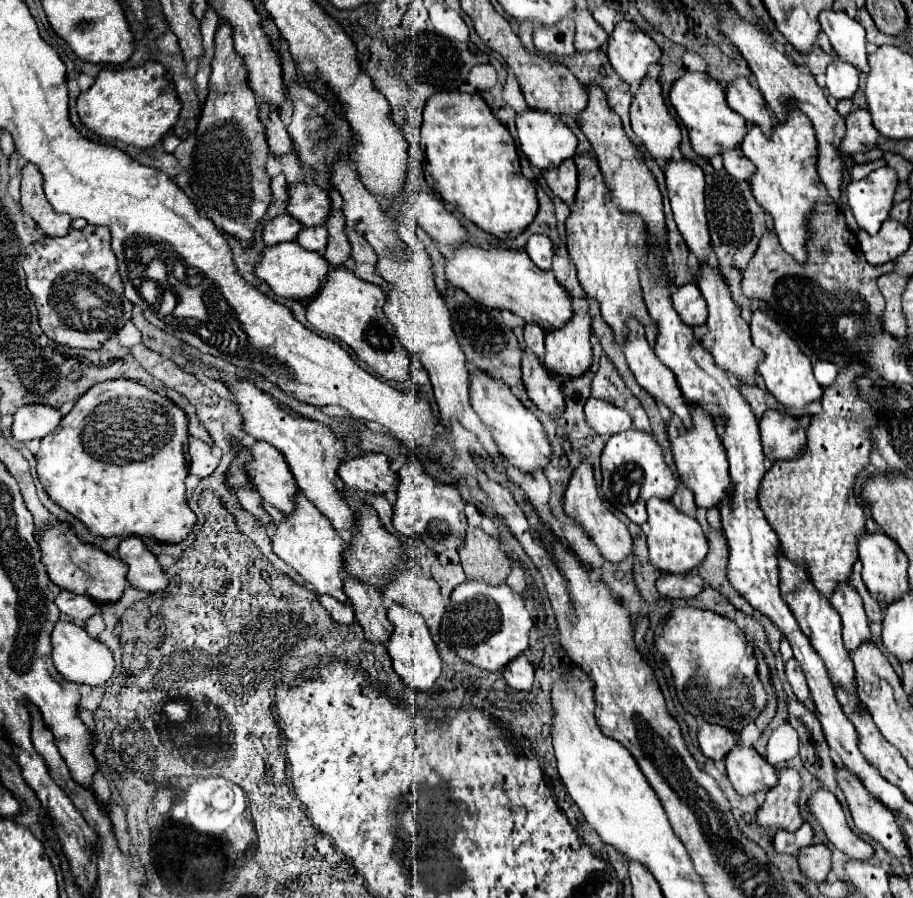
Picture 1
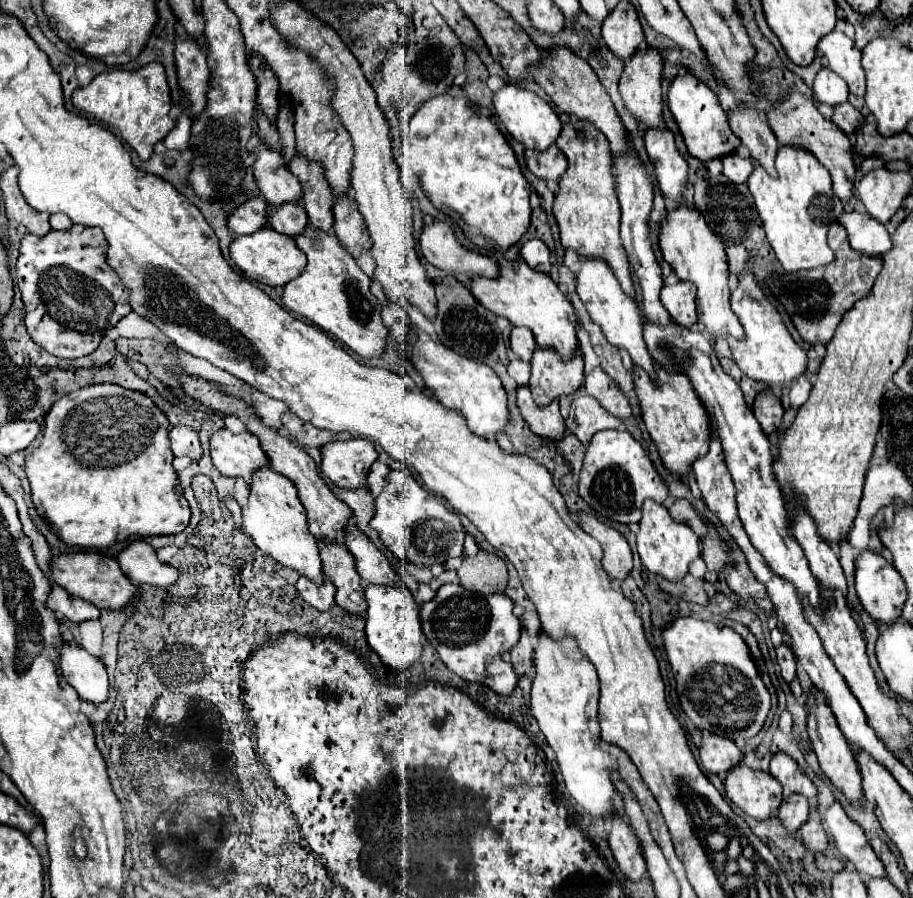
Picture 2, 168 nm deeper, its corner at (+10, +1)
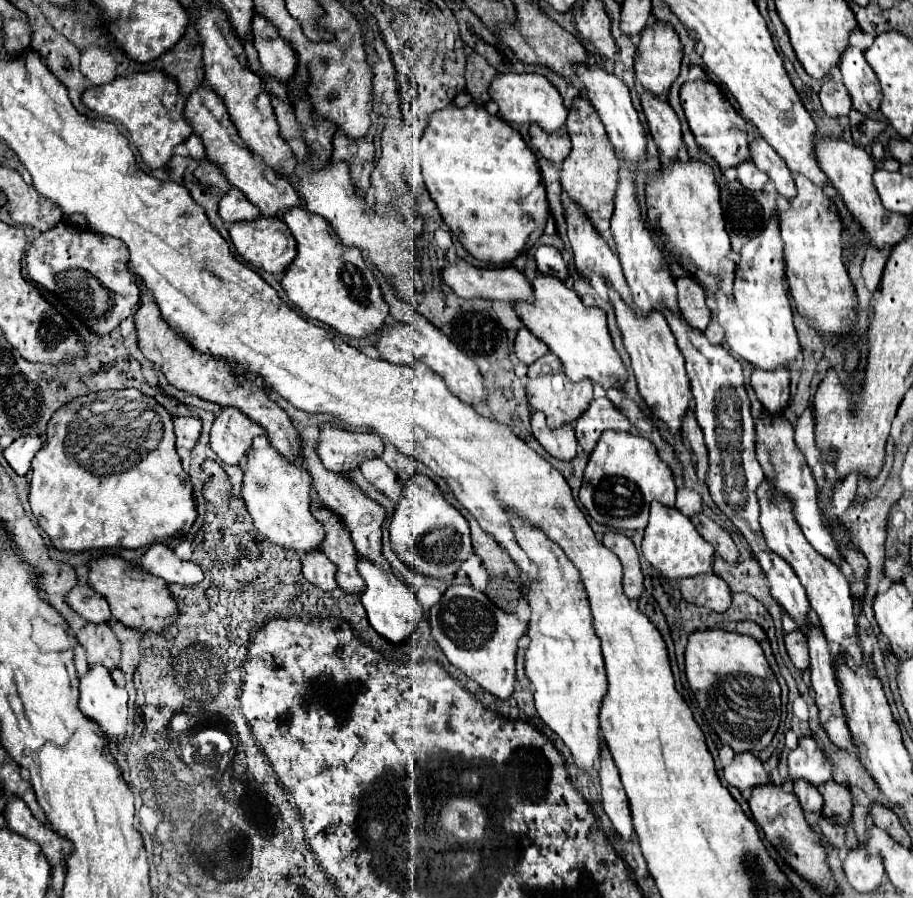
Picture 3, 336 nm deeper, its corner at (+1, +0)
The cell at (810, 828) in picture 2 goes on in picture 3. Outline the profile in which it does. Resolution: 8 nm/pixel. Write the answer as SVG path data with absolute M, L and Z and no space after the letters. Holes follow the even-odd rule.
M827 781L827 785L819 785L819 793L823 795L823 817L831 819L835 825L847 825L851 817L851 793L845 785L835 781Z

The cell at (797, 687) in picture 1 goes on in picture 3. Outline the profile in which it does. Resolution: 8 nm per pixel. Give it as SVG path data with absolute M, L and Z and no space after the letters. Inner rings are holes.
M793 631L793 633L785 635L785 647L787 647L787 653L789 653L793 665L799 671L805 671L809 665L809 657L807 657L809 651L807 651L807 639L803 637L803 633Z

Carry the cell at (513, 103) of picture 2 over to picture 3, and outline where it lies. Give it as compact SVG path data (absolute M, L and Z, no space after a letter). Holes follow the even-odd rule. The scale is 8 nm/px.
M531 73L497 75L495 81L491 83L489 93L491 93L491 99L499 105L499 115L509 123L537 125L543 131L553 133L565 125L565 119L569 115L559 91L541 75L531 75Z

